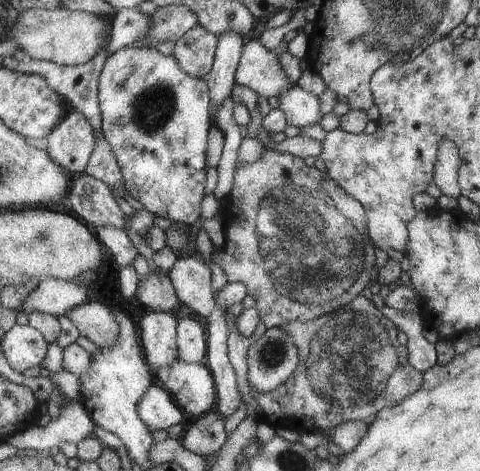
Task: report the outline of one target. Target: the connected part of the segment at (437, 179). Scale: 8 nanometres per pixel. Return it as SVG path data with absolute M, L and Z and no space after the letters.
M442 139L438 145L438 155L432 183L437 185L444 195L460 197L461 189L458 181L460 169L460 151L456 143Z

